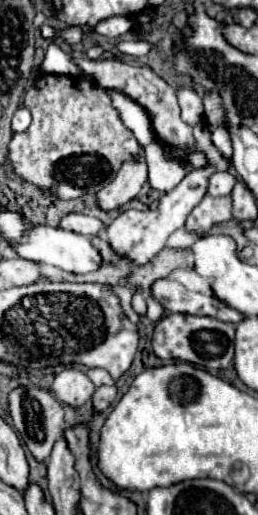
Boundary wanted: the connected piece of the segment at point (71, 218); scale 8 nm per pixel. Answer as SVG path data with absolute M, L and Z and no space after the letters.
M69 212L61 218L61 228L67 228L67 230L73 230L77 234L83 234L83 236L97 236L105 226L101 220L97 218L91 218L91 216L85 216L85 214L77 214L77 212Z

